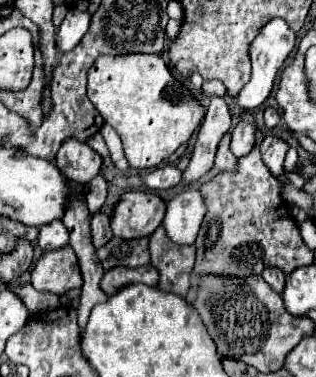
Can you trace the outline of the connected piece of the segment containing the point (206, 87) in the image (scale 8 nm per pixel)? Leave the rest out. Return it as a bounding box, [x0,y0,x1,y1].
[202,80,226,98]

